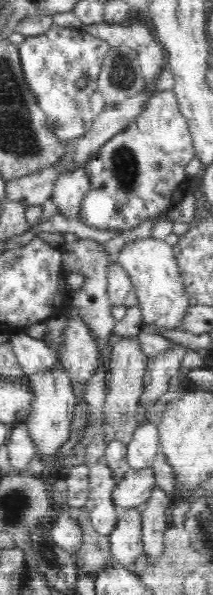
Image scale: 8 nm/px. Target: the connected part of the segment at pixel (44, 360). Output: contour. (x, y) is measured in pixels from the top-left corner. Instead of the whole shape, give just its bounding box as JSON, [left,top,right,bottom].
[19,331,57,375]

